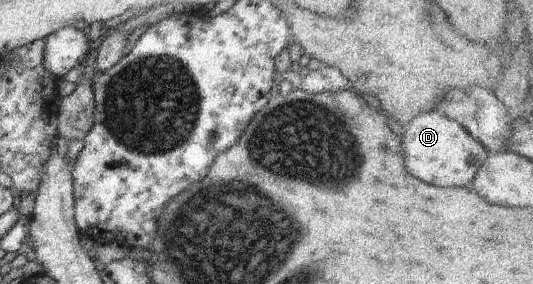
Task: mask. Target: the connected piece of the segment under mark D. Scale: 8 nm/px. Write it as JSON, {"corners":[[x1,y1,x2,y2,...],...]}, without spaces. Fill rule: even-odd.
{"corners":[[434,110,412,118,399,137,406,170,418,180,434,186,468,186,480,164,490,155,458,122]]}

